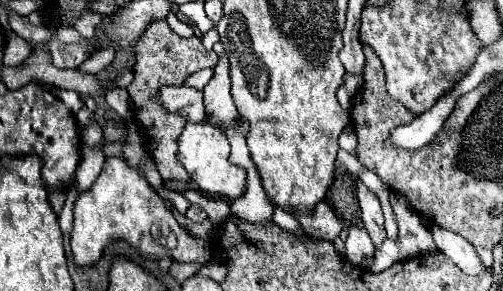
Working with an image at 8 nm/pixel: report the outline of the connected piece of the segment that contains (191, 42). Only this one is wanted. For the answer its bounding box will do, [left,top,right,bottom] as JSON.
[127,21,219,181]

